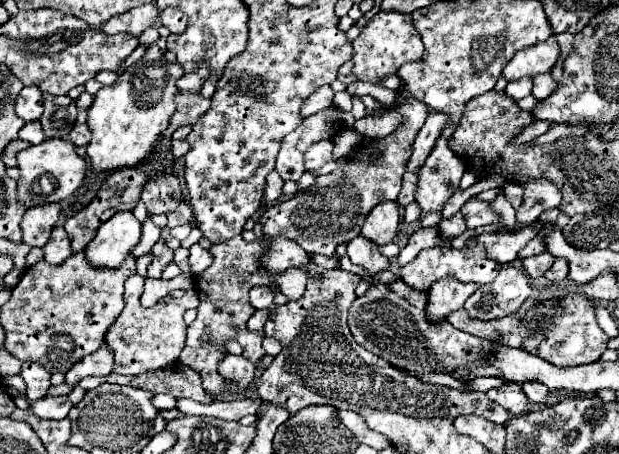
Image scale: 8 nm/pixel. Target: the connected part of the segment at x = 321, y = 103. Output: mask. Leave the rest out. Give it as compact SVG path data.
M323 85L321 89L317 89L317 93L307 97L307 101L305 101L303 109L301 109L301 115L309 117L309 115L313 115L317 111L323 111L323 109L331 107L331 105L333 105L333 89L331 89L331 85Z

